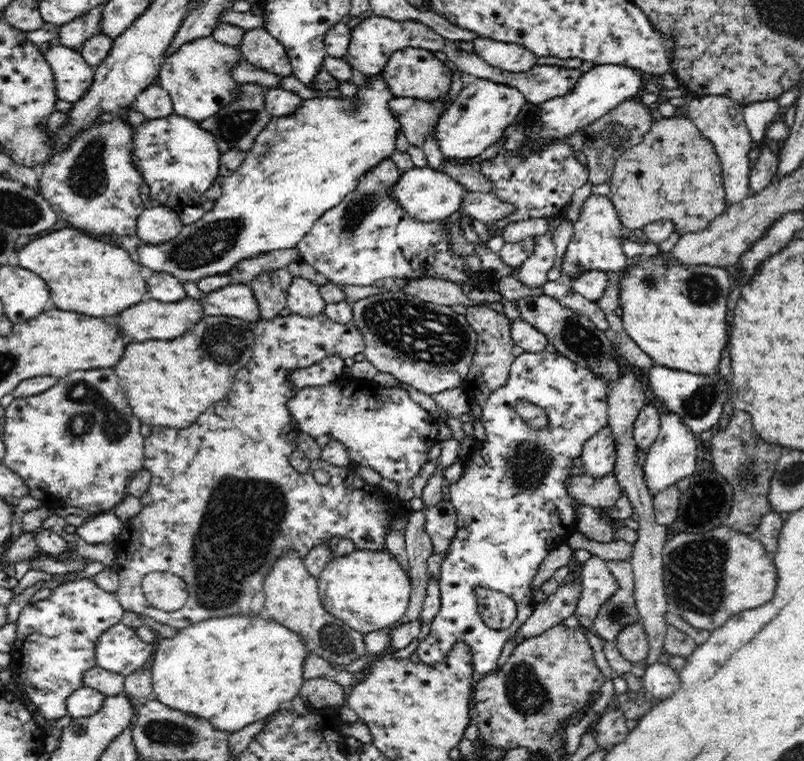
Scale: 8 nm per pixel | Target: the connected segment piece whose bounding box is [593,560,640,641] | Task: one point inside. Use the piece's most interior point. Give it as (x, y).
(619, 611)

